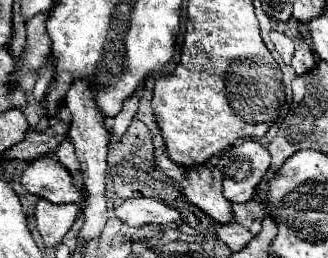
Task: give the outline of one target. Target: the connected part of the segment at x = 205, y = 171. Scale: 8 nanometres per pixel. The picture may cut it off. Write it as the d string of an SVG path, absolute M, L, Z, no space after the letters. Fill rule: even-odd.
M164 144L154 148L154 160L166 176L174 178L184 188L186 198L204 214L208 214L214 222L218 224L234 222L232 204L222 196L222 174L216 166L212 164L202 164L194 168L178 166L168 158Z

